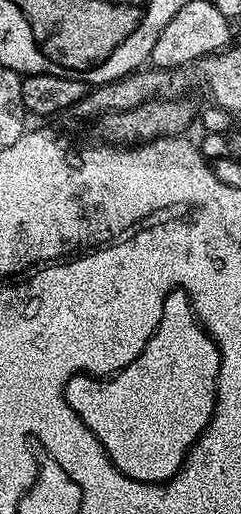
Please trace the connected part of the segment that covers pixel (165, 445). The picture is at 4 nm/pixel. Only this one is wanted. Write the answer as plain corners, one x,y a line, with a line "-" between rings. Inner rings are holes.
175,289
169,293
167,299
163,303
163,311
157,319
157,329
151,335
151,339
147,343
147,347
143,347
143,351
137,356
131,364
125,369
120,369
118,373
106,376
104,379
92,376
88,373
77,373
74,377
77,381
81,381
81,409
76,409
75,415
79,415
79,419
85,417
85,409
89,409
89,405
85,405
85,401
101,401
101,405
107,405
105,401
109,401
109,447
105,453
117,455
117,461
113,465
116,466
121,473
128,475
139,482
151,482
153,484
161,484
169,481
181,469
182,463
185,461
186,454
189,453
190,447
198,440
203,430
209,425
210,419
213,417
214,408
217,406
217,381
219,373
219,363
221,362
221,353
218,351
217,344
214,343
212,337
205,330
205,326
197,320
190,303
189,295
185,290

